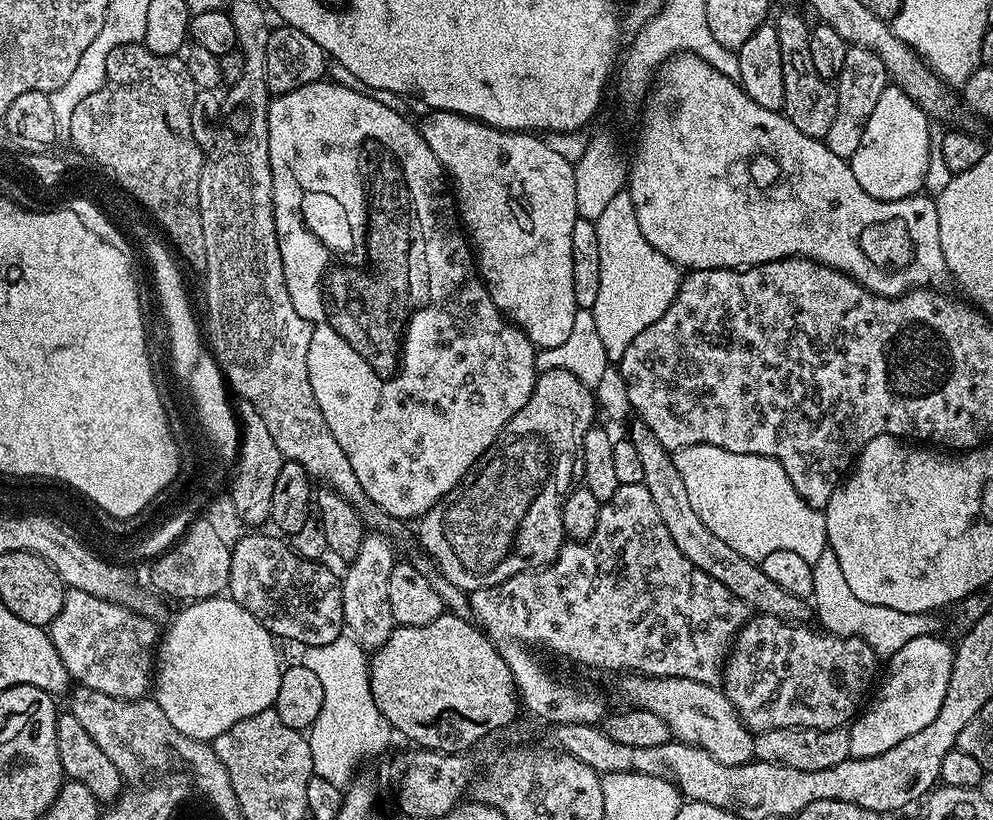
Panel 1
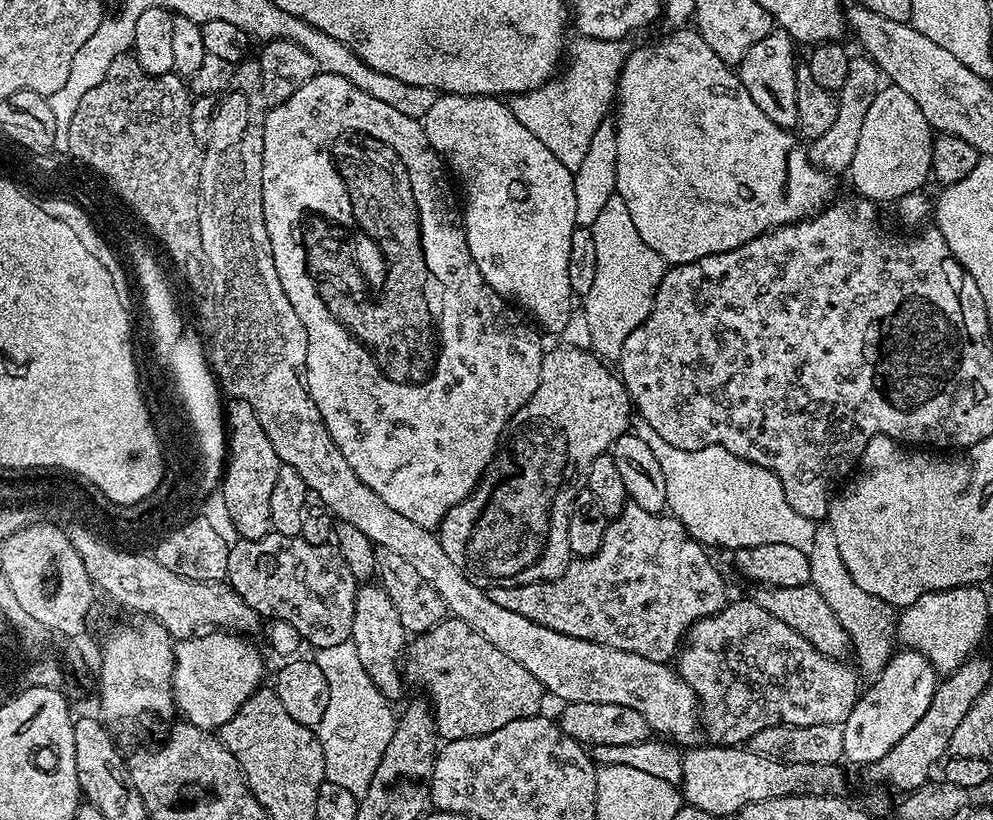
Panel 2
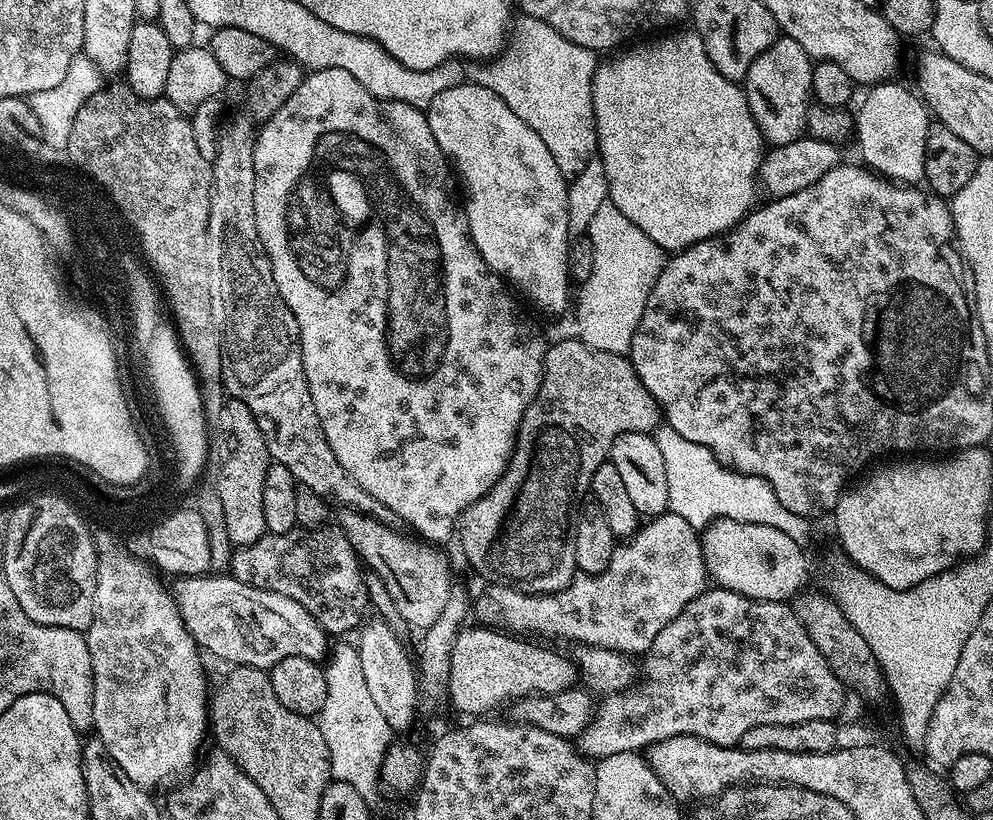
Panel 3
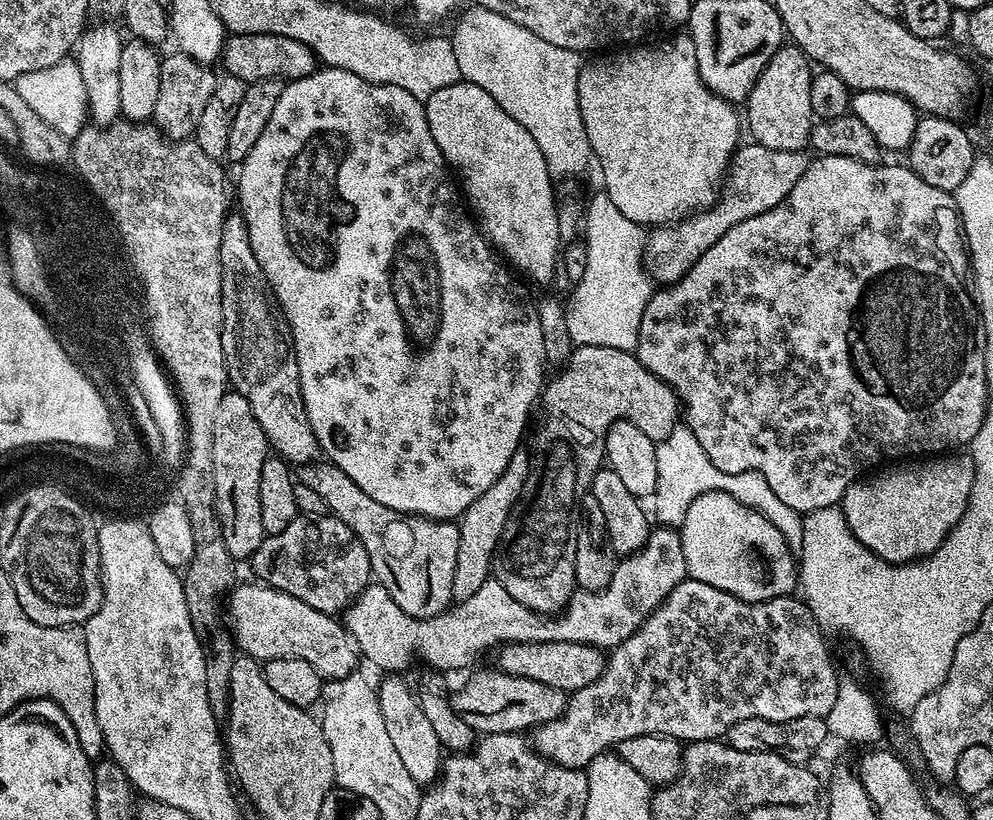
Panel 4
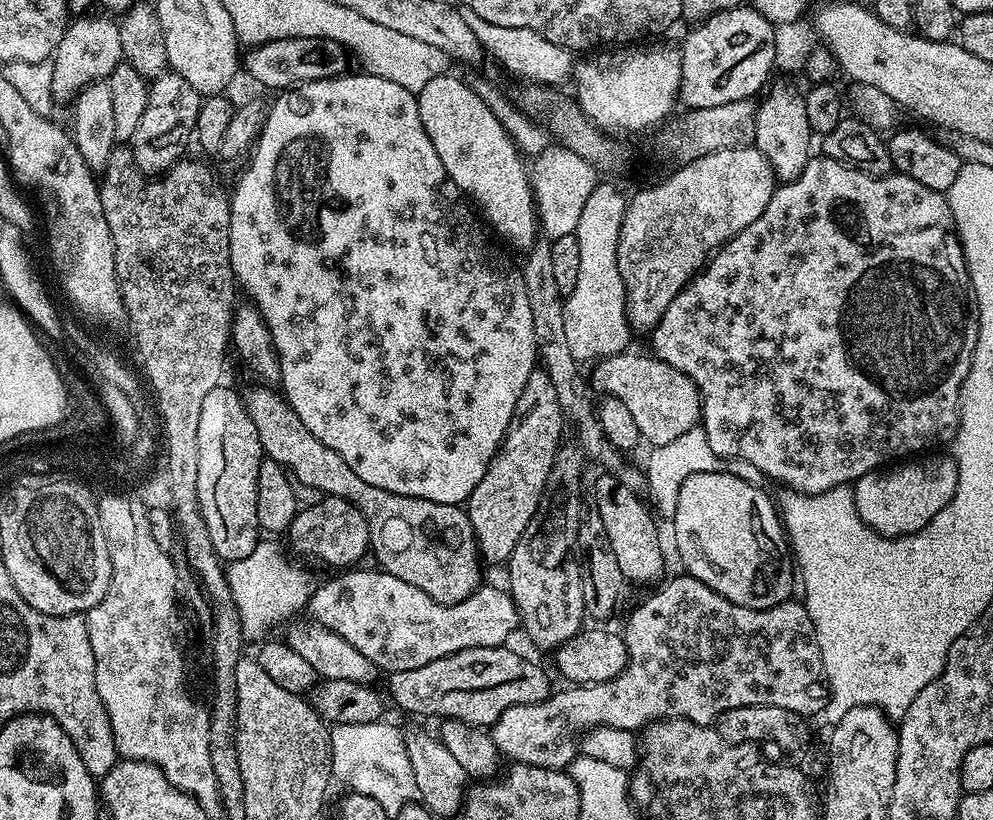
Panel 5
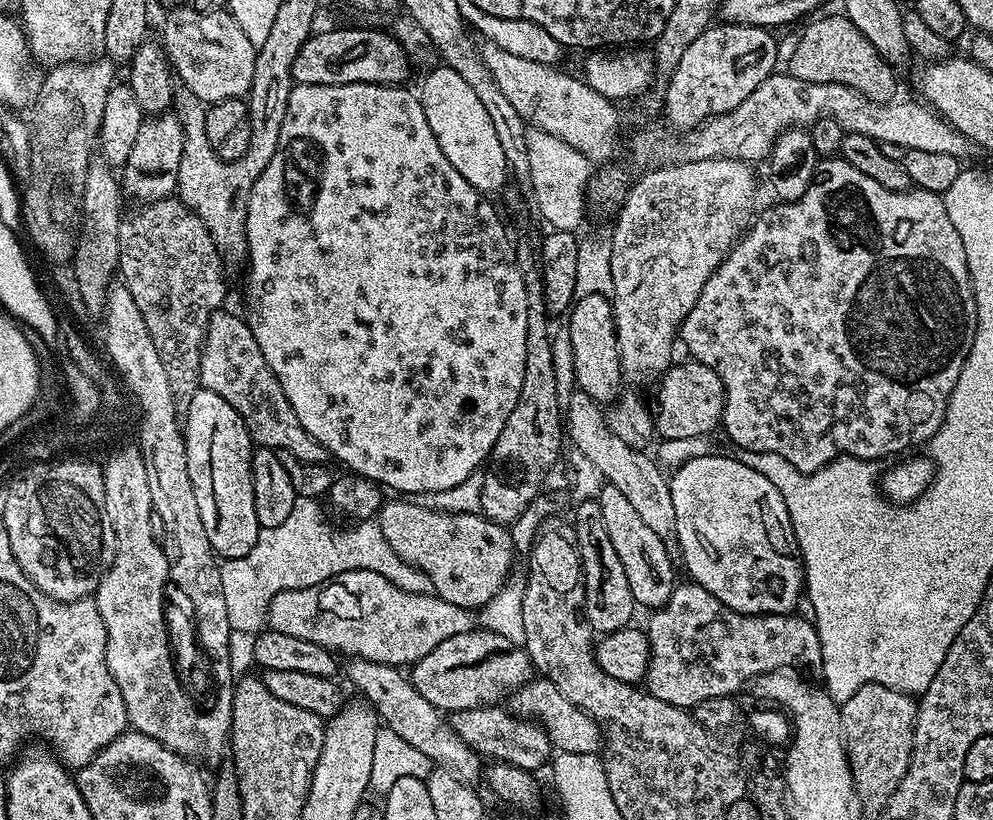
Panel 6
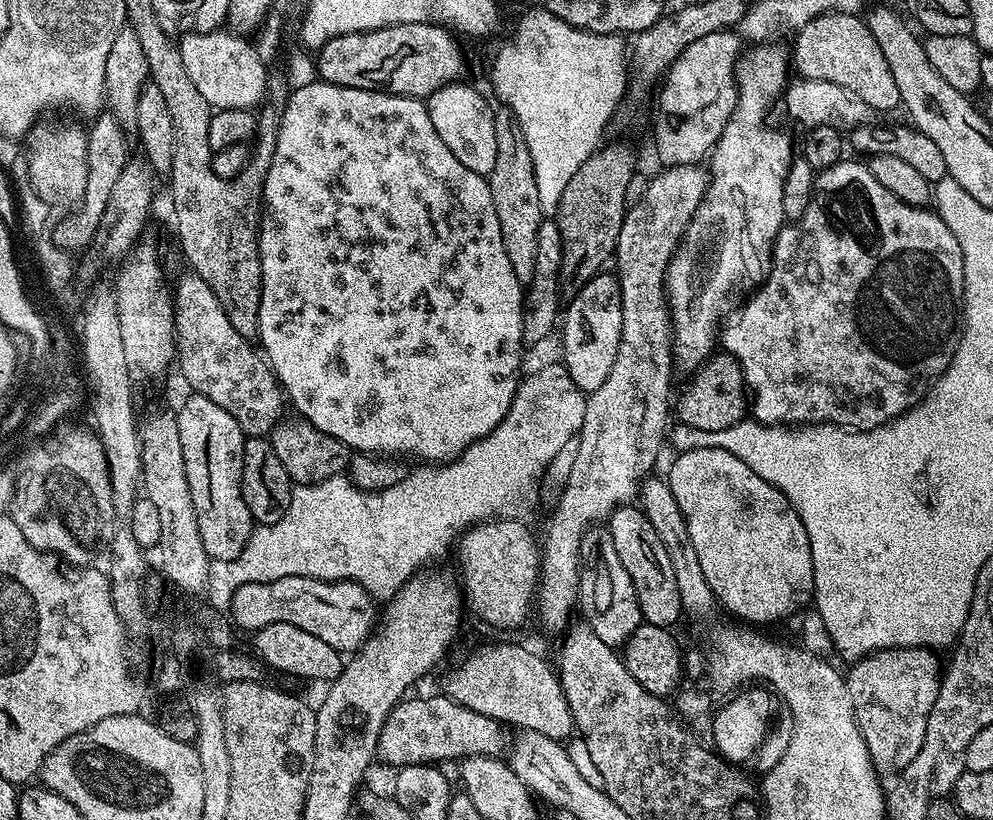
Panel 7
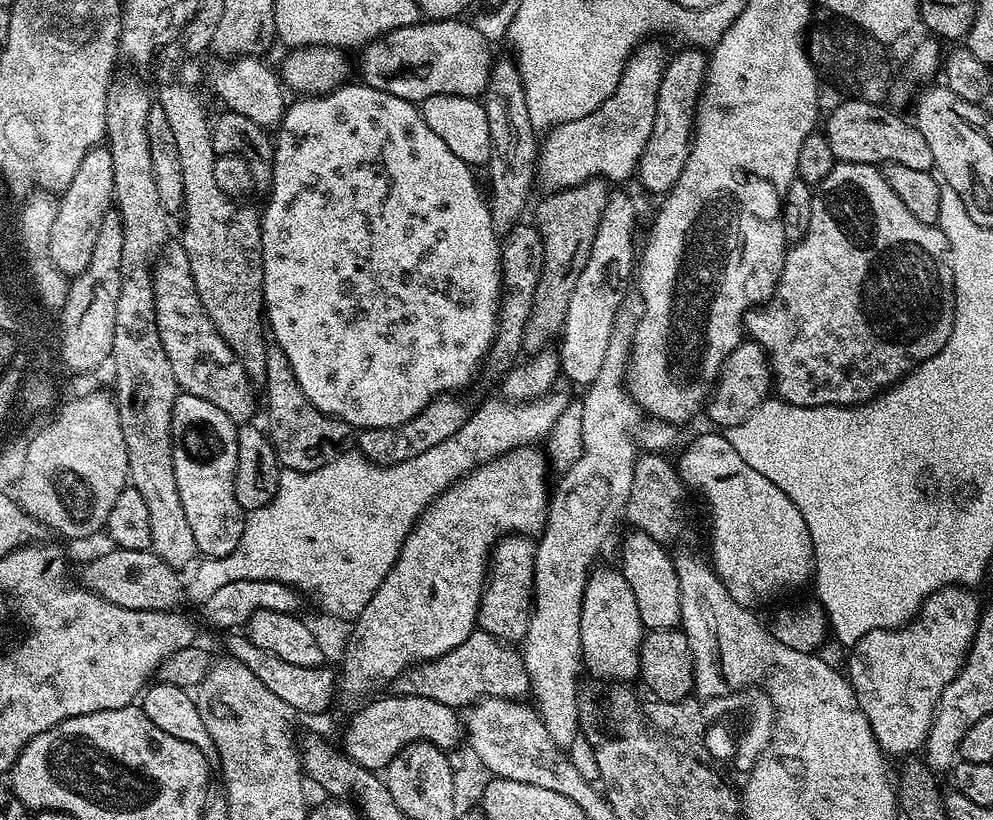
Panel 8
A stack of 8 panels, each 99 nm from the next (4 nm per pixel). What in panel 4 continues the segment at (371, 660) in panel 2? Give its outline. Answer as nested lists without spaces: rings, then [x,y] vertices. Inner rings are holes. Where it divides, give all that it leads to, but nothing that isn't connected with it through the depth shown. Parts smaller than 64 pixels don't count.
[[[388,674],[384,681],[375,689],[377,704],[380,707],[382,719],[386,724],[387,736],[390,737],[395,752],[402,758],[407,773],[410,774],[413,785],[431,786],[440,775],[442,767],[442,747],[425,711],[419,704],[419,698],[411,683],[404,681],[400,674]]]

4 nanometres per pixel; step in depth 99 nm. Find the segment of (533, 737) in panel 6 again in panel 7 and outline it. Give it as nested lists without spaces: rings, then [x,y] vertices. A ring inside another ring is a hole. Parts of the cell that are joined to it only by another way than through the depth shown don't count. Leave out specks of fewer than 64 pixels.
[[[446,695],[428,696],[425,700],[405,698],[393,706],[386,718],[376,742],[376,756],[393,764],[396,770],[408,764],[433,765],[444,759],[459,762],[468,756],[500,758],[510,744],[510,736],[508,740],[504,732],[507,732],[505,725],[499,720],[478,714],[478,710],[470,710]]]

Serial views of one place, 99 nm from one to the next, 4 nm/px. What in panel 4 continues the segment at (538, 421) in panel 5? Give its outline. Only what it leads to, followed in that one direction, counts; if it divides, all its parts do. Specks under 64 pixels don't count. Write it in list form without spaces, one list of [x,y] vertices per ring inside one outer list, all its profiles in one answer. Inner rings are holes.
[[[517,450],[514,458],[510,458],[506,470],[502,470],[498,482],[494,482],[494,486],[490,486],[490,490],[486,490],[486,494],[479,496],[464,512],[458,524],[460,537],[458,538],[458,562],[454,562],[453,601],[459,602],[470,598],[470,594],[475,594],[490,579],[492,555],[500,544],[504,527],[508,525],[508,519],[512,517],[513,508],[520,501],[529,467],[529,453]]]

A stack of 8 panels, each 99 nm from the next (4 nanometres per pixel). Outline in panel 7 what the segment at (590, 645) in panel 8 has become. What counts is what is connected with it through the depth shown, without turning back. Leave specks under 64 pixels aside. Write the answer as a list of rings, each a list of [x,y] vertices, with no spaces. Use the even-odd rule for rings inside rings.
[[[593,526],[588,529],[580,538],[580,595],[578,597],[578,612],[582,615],[583,623],[590,626],[590,630],[594,630],[594,634],[598,634],[598,638],[602,638],[602,642],[613,646],[623,645],[630,634],[634,634],[634,630],[641,624],[642,617],[640,615],[640,607],[638,606],[638,594],[634,594],[634,582],[630,582],[630,574],[626,574],[626,569],[622,566],[621,560],[618,558],[618,550],[614,550],[614,538],[610,538],[607,527]]]

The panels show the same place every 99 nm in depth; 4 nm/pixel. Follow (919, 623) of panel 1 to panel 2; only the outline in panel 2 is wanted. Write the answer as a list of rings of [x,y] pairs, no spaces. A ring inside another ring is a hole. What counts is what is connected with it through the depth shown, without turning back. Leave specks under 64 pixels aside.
[[[827,521],[816,524],[814,542],[808,550],[810,562],[809,583],[818,590],[822,598],[830,605],[830,610],[838,617],[852,640],[853,655],[856,656],[858,679],[863,687],[873,685],[881,677],[882,670],[888,665],[896,646],[896,626],[898,616],[891,604],[882,602],[872,594],[866,593],[850,575],[846,562],[839,553],[834,528]]]

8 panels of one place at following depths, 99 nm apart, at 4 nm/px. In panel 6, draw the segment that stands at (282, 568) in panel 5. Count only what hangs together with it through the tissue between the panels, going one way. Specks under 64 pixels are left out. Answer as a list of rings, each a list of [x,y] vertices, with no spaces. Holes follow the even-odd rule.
[[[311,496],[297,498],[286,522],[273,528],[261,528],[250,554],[241,560],[224,560],[220,564],[222,598],[226,598],[226,614],[233,633],[259,633],[268,624],[270,602],[282,590],[314,586],[350,570],[374,570],[374,574],[382,574],[382,578],[407,592],[432,592],[431,575],[419,572],[413,564],[398,558],[375,519],[344,526],[348,528],[335,528],[328,521],[325,505],[320,503]]]

